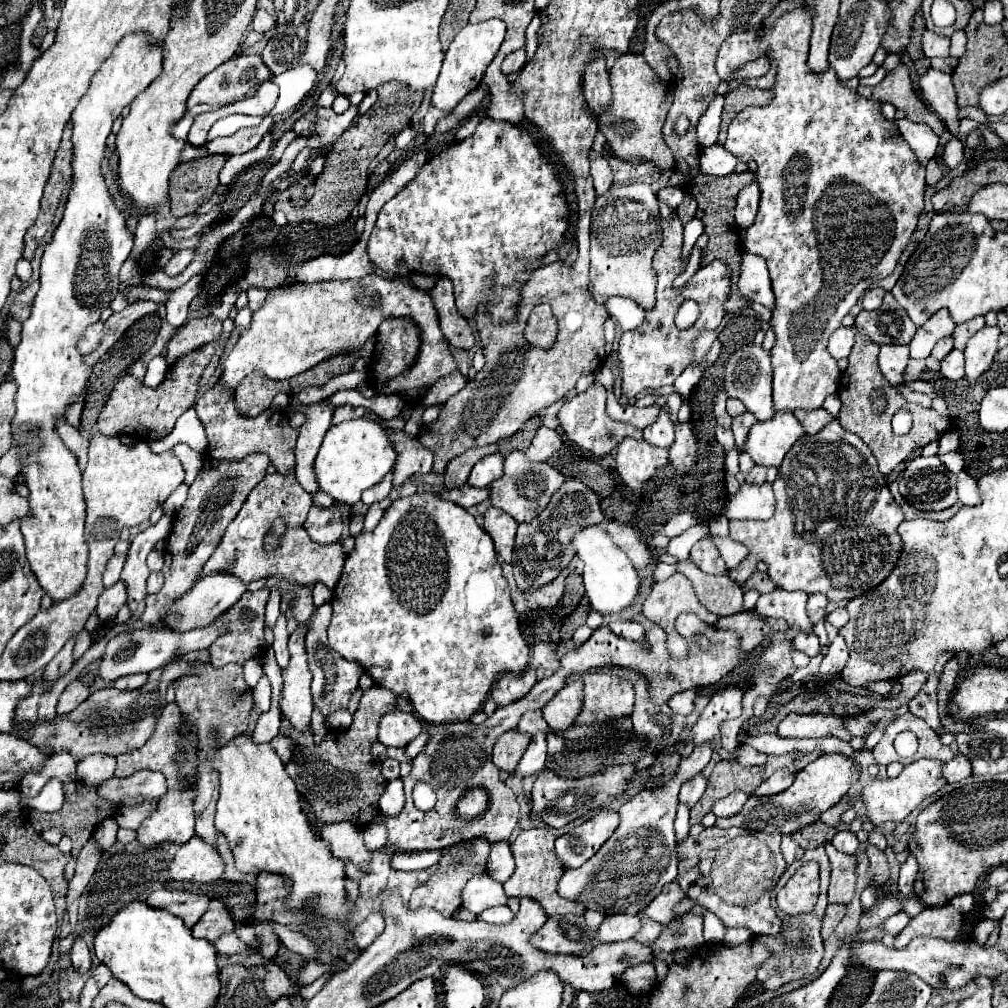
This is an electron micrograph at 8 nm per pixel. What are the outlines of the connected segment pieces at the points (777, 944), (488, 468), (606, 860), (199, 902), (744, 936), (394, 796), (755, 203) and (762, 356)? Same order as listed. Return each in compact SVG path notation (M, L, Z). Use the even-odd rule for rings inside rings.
M824 846L812 850L806 850L802 862L816 861L820 866L820 888L819 898L817 899L817 905L813 907L813 911L809 913L803 913L803 915L787 915L783 913L777 907L776 894L772 898L771 905L775 909L777 915L783 919L785 923L785 933L779 935L779 937L759 937L767 947L769 951L773 953L773 957L769 961L765 961L759 971L757 971L757 979L759 983L767 989L767 991L777 991L779 987L783 987L785 983L789 981L795 981L795 979L801 979L801 977L807 977L811 973L815 973L815 969L819 967L819 961L823 957L823 939L819 935L819 929L821 929L821 919L823 919L823 913L825 913L825 907L828 905L827 890L830 883L831 866L826 854Z
M499 453L483 457L479 463L475 463L469 483L473 487L489 487L495 479L499 479L503 473L503 457Z
M697 745L693 753L679 761L675 775L661 787L653 791L639 791L621 809L621 823L617 833L581 867L565 869L559 879L557 893L569 901L581 903L585 909L599 911L605 915L625 913L637 915L647 903L651 903L663 885L675 881L677 877L677 851L675 851L675 831L673 821L677 813L677 795L683 783L701 773L711 761L713 747Z
M157 889L149 895L147 905L155 907L155 909L165 909L171 915L177 915L179 919L183 919L183 923L187 927L193 927L201 919L201 915L205 913L209 901L211 899L207 895L193 895L193 893L171 891L171 889Z
M743 927L727 929L725 931L725 937L723 937L723 943L725 945L741 945L741 943L749 941L751 937L753 937L753 933L749 933L749 929L743 929Z
M395 779L395 781L389 781L383 797L381 797L381 813L385 817L395 817L401 813L405 804L403 779Z
M757 181L743 187L741 193L737 195L735 223L739 225L739 229L749 229L749 225L753 225L753 221L757 217L757 209L759 209L759 195L761 195L761 191L759 191Z
M745 345L729 357L723 373L723 387L727 395L739 399L747 407L747 411L751 411L757 417L757 421L767 421L773 417L771 379L773 379L773 369L771 369L769 351L765 351L759 345Z

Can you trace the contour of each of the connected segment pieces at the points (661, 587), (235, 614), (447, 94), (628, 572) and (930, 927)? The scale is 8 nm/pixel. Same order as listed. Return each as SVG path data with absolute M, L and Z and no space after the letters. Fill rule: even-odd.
M675 573L667 581L653 585L653 591L643 603L643 615L665 629L673 625L681 613L695 613L709 625L715 625L719 619L697 601L691 581L683 573Z
M264 587L259 591L247 591L231 609L225 611L223 619L229 625L229 631L221 635L211 647L211 665L225 667L229 663L245 663L249 659L261 657L265 653L265 639L263 639L263 623L265 623L265 608L269 599L269 589Z
M489 19L485 23L477 23L477 25L465 25L457 37L453 39L447 55L445 55L445 61L443 61L443 69L441 69L441 75L435 83L435 89L433 89L433 97L431 97L431 103L441 109L441 111L453 111L455 105L469 93L473 91L475 87L479 87L481 83L481 77L487 69L487 65L493 61L493 57L497 55L503 39L505 39L505 33L507 33L507 25L505 21L501 19Z
M591 525L581 531L577 531L571 539L571 545L575 547L577 557L585 563L583 569L583 583L585 593L591 601L591 607L601 613L603 617L615 617L619 611L625 611L635 595L639 593L639 577L627 559L627 555L611 541L603 525Z
M953 905L931 907L921 915L913 917L909 925L895 937L895 947L901 949L913 937L941 937L941 939L957 939L963 933L963 915L953 909Z

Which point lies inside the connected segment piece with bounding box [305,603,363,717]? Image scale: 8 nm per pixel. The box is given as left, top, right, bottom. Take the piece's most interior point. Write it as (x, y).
(334, 679)

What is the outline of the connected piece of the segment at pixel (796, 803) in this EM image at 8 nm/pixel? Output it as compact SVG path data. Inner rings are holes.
M823 753L821 757L817 757L813 763L809 763L805 769L797 773L789 789L769 795L769 797L751 795L741 813L729 819L717 819L715 825L721 829L741 827L741 829L763 831L763 833L781 833L781 835L795 833L797 829L803 829L805 825L817 823L819 815L831 809L833 805L837 805L857 779L859 779L859 765L853 759L849 759L843 753Z

